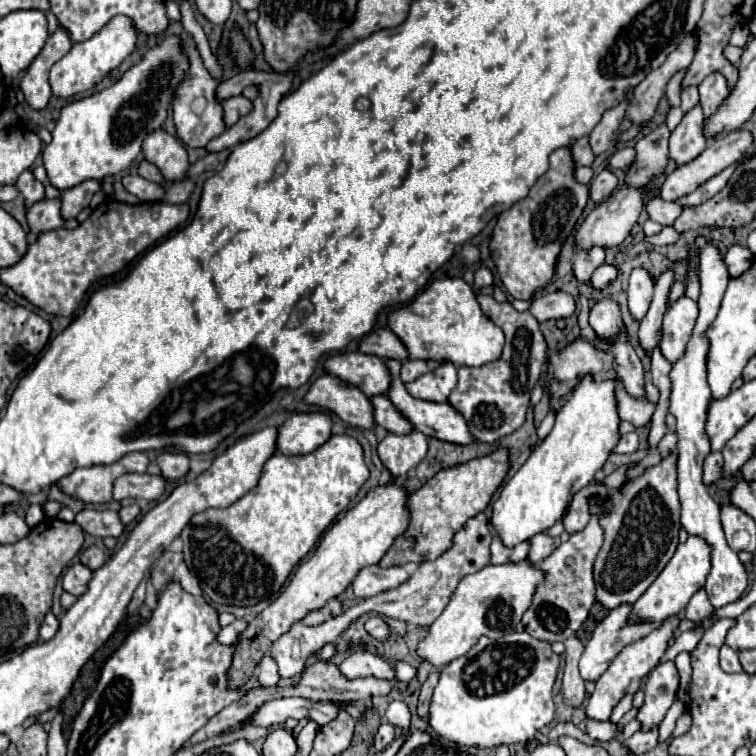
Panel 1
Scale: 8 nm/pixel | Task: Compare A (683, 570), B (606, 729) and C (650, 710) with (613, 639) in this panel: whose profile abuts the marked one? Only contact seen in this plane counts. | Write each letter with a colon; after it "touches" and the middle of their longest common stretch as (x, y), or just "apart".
A: touches (639, 621)
B: apart
C: apart

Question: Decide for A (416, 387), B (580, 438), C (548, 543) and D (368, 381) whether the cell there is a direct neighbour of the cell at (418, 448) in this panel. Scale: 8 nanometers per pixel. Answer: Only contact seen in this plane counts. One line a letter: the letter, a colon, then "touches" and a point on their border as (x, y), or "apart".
A: apart
B: apart
C: apart
D: apart

